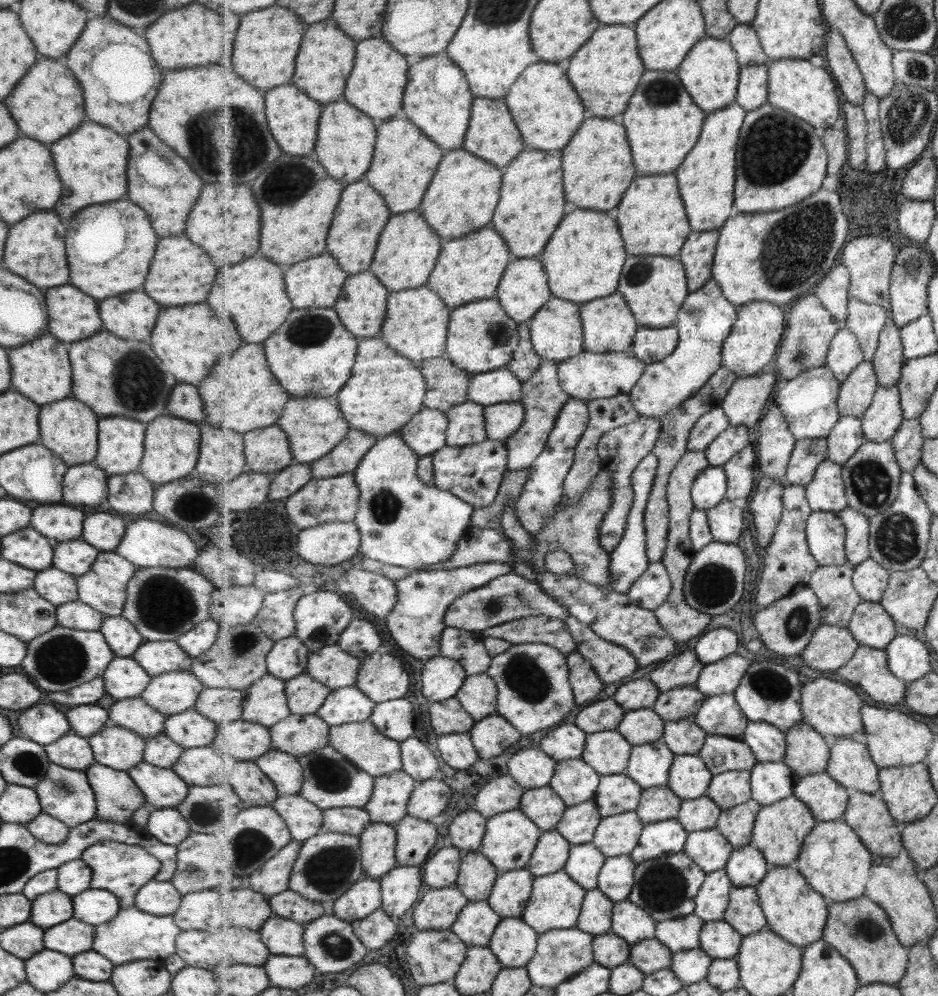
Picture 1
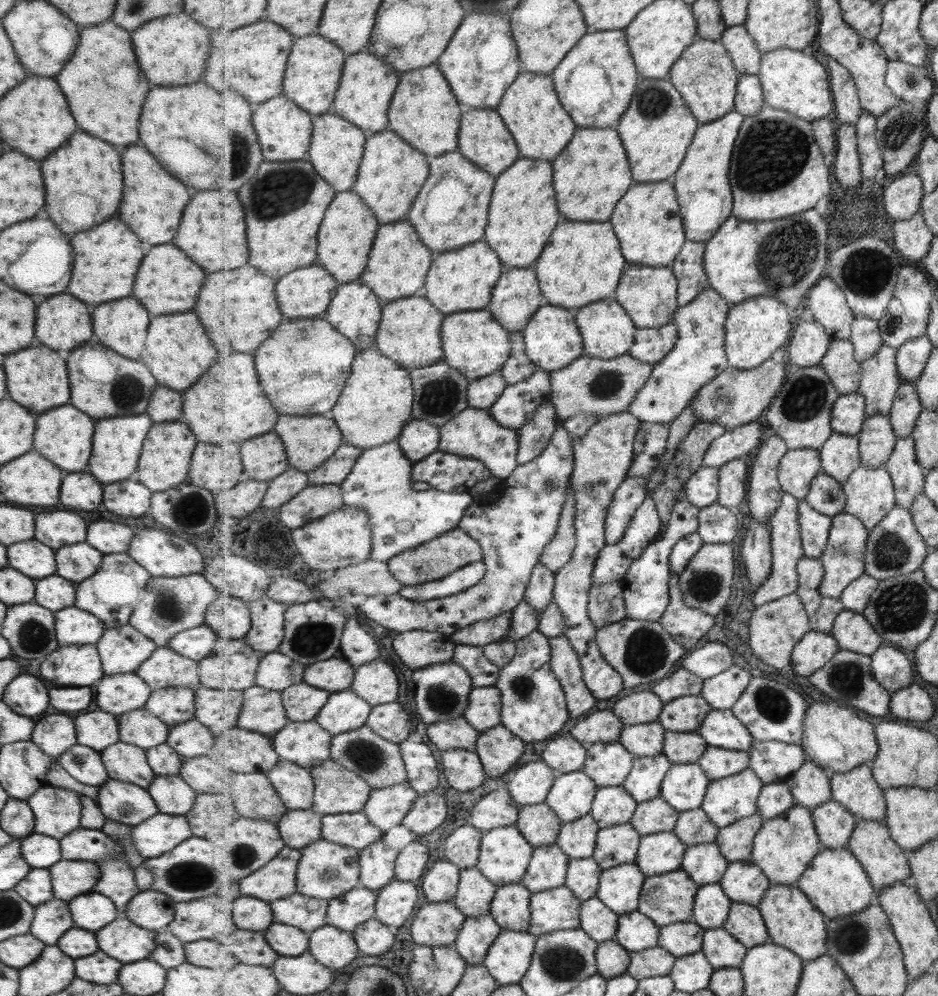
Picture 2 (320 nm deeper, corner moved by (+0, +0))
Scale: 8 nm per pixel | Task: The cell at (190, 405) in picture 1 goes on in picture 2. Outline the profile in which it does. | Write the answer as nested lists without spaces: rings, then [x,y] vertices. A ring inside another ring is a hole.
[[[157,386],[152,390],[144,412],[152,423],[177,421],[181,414],[181,396],[179,392]]]

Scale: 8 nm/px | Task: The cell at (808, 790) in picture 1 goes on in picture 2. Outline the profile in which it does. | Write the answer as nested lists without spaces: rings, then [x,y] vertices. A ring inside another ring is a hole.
[[[839,801],[829,802],[812,810],[815,827],[824,848],[847,848],[857,819],[854,813]]]

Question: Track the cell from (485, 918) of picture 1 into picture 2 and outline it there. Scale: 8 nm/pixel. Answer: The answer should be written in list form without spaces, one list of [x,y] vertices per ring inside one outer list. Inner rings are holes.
[[[491,914],[481,917],[467,917],[453,947],[471,964],[484,964],[491,945],[504,928]]]

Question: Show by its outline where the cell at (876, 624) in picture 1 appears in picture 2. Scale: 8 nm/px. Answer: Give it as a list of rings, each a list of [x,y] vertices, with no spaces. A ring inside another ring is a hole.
[[[849,610],[837,616],[831,634],[838,640],[841,649],[867,656],[873,656],[879,647],[887,643],[862,613]]]

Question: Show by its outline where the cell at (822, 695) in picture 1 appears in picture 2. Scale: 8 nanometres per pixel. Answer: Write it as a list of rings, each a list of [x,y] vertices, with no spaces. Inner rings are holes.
[[[837,701],[813,702],[807,709],[805,725],[801,745],[807,757],[829,773],[849,772],[862,764],[870,764],[878,755],[876,726]]]

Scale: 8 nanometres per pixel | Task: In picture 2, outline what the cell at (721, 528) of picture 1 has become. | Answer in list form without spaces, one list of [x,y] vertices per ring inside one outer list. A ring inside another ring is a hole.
[[[713,503],[703,507],[699,513],[700,527],[698,533],[708,544],[729,544],[739,534],[740,516],[736,511]]]

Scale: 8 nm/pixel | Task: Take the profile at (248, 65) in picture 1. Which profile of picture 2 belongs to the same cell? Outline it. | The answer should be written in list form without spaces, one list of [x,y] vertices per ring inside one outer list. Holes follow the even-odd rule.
[[[259,22],[235,32],[217,32],[209,34],[209,54],[205,59],[205,70],[201,80],[217,92],[237,90],[237,93],[249,100],[253,106],[266,103],[284,95],[287,64],[292,53],[295,37],[284,26],[273,22]]]

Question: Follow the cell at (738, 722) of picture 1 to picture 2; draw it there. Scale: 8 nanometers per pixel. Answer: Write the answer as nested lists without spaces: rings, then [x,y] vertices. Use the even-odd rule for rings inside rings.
[[[713,709],[697,732],[709,745],[749,753],[756,738],[732,709]]]

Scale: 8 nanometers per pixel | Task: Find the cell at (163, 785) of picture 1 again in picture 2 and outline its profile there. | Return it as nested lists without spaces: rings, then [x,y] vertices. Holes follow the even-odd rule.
[[[155,776],[146,791],[158,812],[169,816],[184,816],[196,797],[196,792],[179,776]]]

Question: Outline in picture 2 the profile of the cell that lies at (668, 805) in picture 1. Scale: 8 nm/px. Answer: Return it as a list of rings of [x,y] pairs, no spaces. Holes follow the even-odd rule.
[[[659,796],[639,803],[630,823],[642,836],[648,836],[674,831],[679,817],[680,812]]]

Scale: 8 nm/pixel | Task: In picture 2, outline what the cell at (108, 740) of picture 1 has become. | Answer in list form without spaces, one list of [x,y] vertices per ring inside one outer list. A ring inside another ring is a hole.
[[[117,741],[101,750],[99,756],[109,779],[121,780],[147,790],[155,777],[147,764],[145,751],[132,744]]]

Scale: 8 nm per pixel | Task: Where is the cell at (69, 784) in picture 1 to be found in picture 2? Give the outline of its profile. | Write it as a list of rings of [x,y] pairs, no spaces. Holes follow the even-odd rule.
[[[43,784],[26,800],[34,816],[34,833],[59,840],[79,827],[81,805],[77,792]]]

